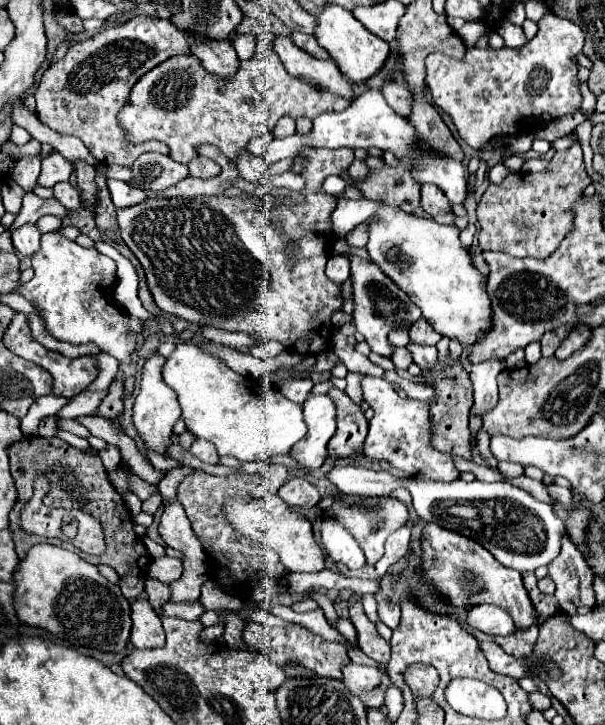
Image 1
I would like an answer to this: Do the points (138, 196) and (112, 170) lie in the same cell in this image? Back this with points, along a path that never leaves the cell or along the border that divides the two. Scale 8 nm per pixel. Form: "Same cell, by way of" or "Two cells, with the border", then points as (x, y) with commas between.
Two cells, with the border (106, 179), (117, 179), (118, 181), (122, 181), (124, 183), (130, 183), (132, 186), (135, 185)

